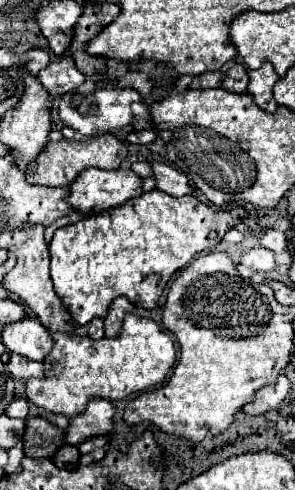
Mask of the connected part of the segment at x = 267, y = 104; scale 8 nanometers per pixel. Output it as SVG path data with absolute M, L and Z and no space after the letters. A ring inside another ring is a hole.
M264 63L260 69L250 69L250 83L248 93L254 97L254 103L264 109L266 113L274 113L278 109L278 103L272 97L272 87L278 81L278 75L270 63Z

